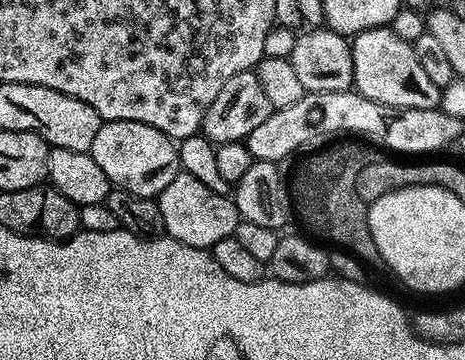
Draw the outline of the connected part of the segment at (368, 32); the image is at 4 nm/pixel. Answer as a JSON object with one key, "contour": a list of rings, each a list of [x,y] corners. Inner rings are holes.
{"contour":[[[390,27],[366,29],[352,41],[356,89],[368,99],[397,109],[436,109],[442,104],[442,89],[428,79],[424,67],[416,63],[413,44],[404,42]]]}

